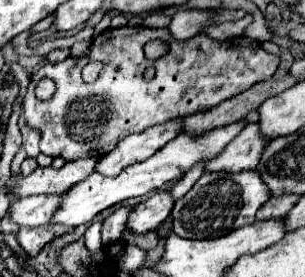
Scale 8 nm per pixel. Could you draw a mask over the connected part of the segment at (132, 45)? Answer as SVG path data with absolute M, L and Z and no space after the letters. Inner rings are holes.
M123 26L123 28L107 28L103 34L95 36L87 54L81 58L67 58L59 64L45 64L41 66L29 82L25 100L23 100L23 116L27 120L29 128L39 130L41 134L41 142L39 148L43 154L55 158L61 156L67 162L75 160L75 158L89 158L89 156L105 156L107 152L111 152L125 136L131 134L139 134L145 132L151 126L163 124L167 120L173 118L185 118L191 116L195 112L203 112L205 108L215 108L217 104L221 104L223 100L229 100L231 96L237 96L239 92L245 92L247 88L251 88L253 84L257 84L259 80L267 80L271 78L279 68L279 58L275 54L269 54L263 50L263 46L255 40L249 40L245 36L237 38L237 40L227 40L227 42L219 42L219 40L211 40L203 34L193 36L185 42L177 42L171 38L167 28L145 28L145 26ZM149 40L163 40L169 44L169 52L151 62L145 58L143 54L143 46ZM91 60L101 60L107 62L107 68L101 70L99 78L93 84L85 84L81 80L81 70L87 62ZM147 66L155 66L157 74L153 80L143 80L143 72ZM41 78L51 78L57 84L57 90L53 94L51 100L37 100L35 98L35 86Z

